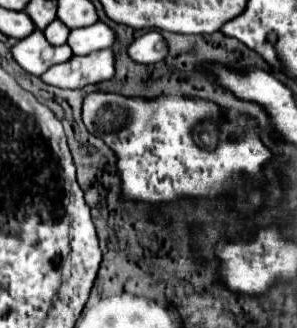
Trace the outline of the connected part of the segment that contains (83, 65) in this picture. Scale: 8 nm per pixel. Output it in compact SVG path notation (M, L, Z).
M98 50L88 56L72 56L68 62L48 68L40 78L56 88L84 88L114 76L112 50Z

